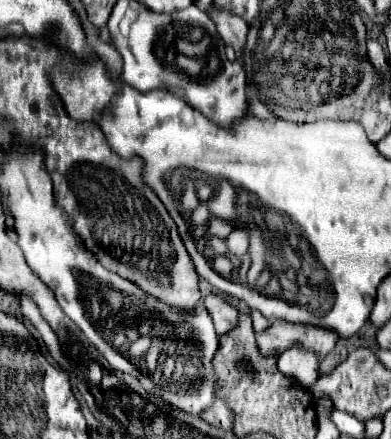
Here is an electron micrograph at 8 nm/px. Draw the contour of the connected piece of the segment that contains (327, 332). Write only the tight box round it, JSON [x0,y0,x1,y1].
[256,320,338,360]

